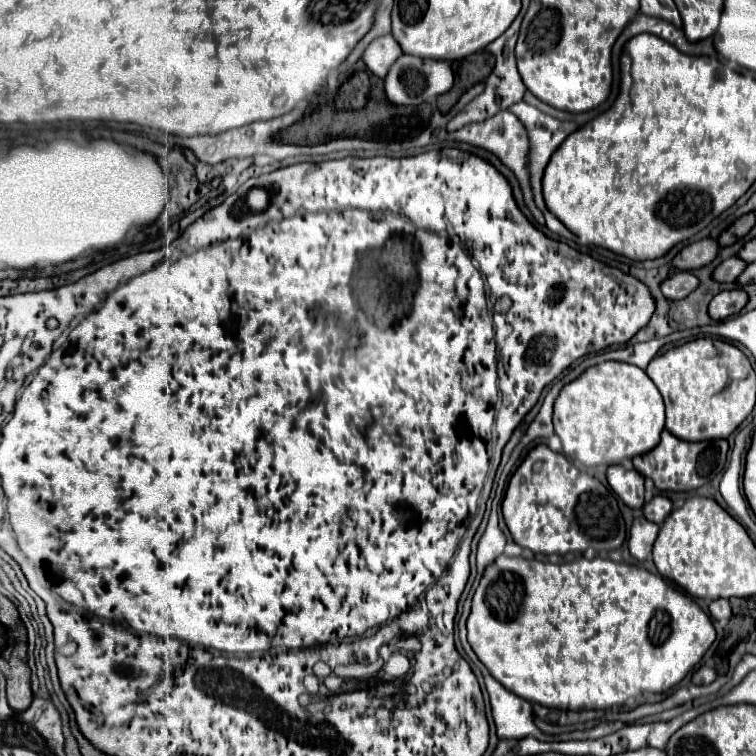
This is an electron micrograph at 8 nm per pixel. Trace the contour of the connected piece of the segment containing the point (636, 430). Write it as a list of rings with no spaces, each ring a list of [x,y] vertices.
[[[605,361],[585,369],[575,381],[567,383],[561,389],[555,401],[553,423],[555,433],[561,437],[563,451],[569,461],[581,463],[585,467],[595,467],[601,463],[615,465],[627,457],[633,459],[635,455],[647,453],[659,443],[659,435],[665,425],[665,405],[655,383],[647,377],[643,369],[621,361]]]

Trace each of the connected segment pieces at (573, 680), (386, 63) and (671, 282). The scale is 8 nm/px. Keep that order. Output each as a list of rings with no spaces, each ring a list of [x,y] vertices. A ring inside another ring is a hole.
[[[497,557],[487,569],[483,571],[483,577],[479,581],[479,587],[473,595],[471,603],[471,615],[467,619],[467,639],[479,661],[489,669],[489,673],[505,685],[511,693],[555,709],[609,709],[613,705],[623,705],[629,697],[637,697],[643,691],[663,693],[677,685],[691,667],[695,667],[703,653],[709,649],[709,645],[715,641],[715,629],[711,625],[711,619],[701,611],[701,607],[683,591],[677,591],[671,587],[663,577],[649,573],[643,567],[629,565],[629,563],[615,563],[611,559],[593,557],[589,559],[575,559],[571,563],[553,565],[553,563],[541,563],[537,559],[525,559],[525,557]]]
[[[383,35],[373,39],[367,49],[363,51],[363,63],[367,65],[367,69],[377,75],[377,77],[385,77],[387,69],[391,67],[391,63],[401,55],[401,47],[399,43],[391,37],[391,35]]]
[[[679,271],[679,273],[671,275],[669,279],[665,279],[659,287],[667,299],[683,299],[697,287],[697,279],[691,273]]]

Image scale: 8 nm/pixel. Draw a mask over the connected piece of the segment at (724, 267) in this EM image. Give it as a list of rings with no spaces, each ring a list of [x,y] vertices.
[[[737,257],[725,259],[725,261],[713,271],[711,279],[717,281],[717,283],[733,283],[733,281],[739,277],[739,273],[745,269],[745,265],[747,265],[747,263],[741,261],[741,259],[737,259]]]

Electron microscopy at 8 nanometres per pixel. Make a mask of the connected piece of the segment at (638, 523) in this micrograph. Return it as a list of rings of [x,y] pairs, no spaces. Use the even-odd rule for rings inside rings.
[[[637,517],[631,525],[629,541],[627,541],[627,547],[629,547],[631,555],[639,561],[645,561],[651,555],[651,547],[653,547],[653,541],[655,541],[657,533],[659,533],[657,523],[647,521],[645,517]]]

